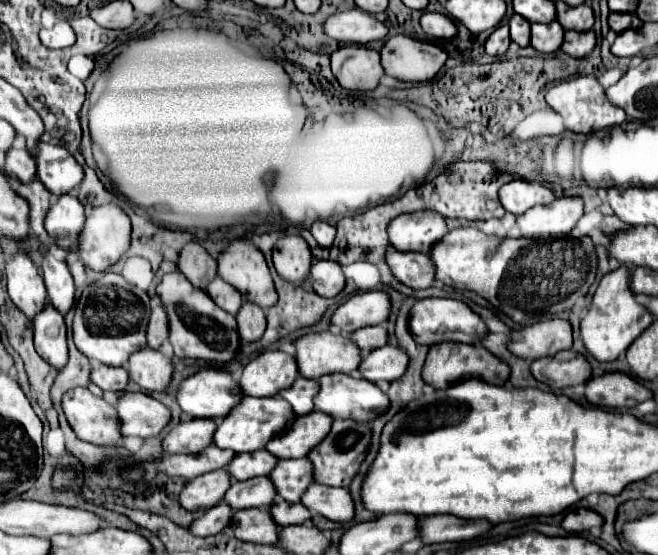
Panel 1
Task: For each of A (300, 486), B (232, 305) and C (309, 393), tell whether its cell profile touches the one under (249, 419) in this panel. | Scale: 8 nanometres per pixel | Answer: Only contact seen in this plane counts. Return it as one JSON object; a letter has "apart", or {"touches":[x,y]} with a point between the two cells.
{"A":"apart","B":"apart","C":{"touches":[289,404]}}

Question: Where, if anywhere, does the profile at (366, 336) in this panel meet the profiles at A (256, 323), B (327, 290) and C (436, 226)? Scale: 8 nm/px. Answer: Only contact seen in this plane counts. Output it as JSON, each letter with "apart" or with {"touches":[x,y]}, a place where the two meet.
{"A":"apart","B":"apart","C":"apart"}

